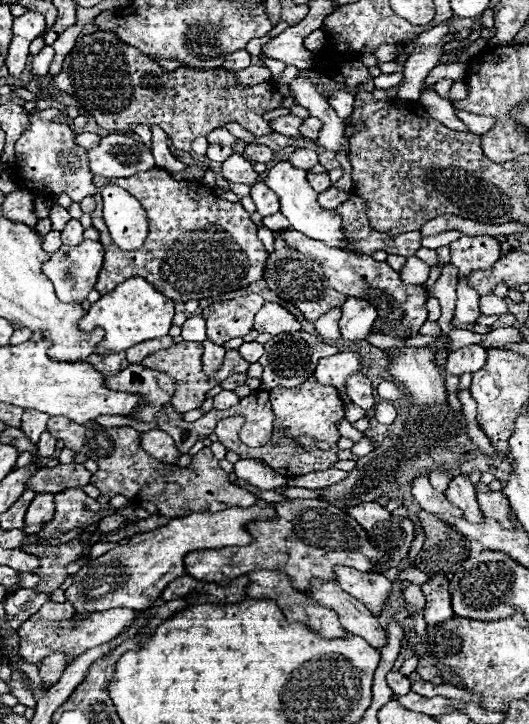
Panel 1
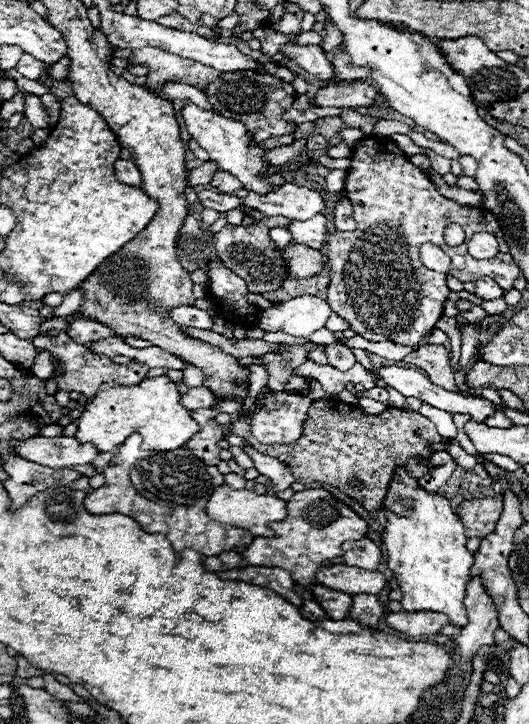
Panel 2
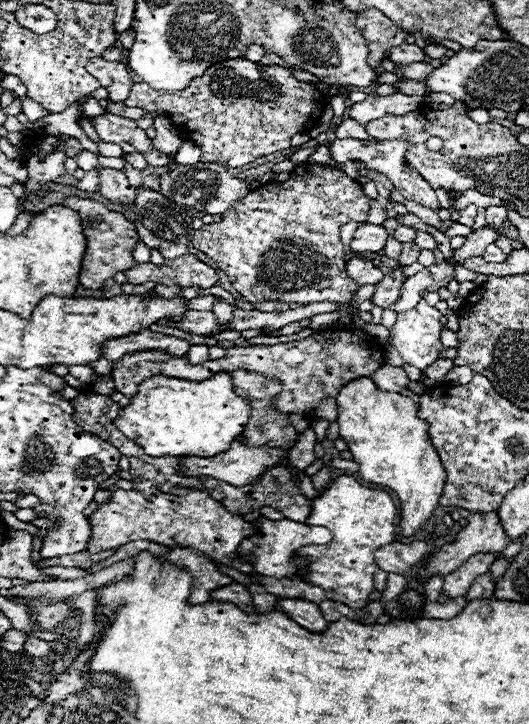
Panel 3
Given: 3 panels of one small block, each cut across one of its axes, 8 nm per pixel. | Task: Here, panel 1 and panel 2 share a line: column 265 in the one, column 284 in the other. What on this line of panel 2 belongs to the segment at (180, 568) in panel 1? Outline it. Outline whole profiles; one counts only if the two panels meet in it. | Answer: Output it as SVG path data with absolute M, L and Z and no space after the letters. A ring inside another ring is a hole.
M218 486L212 494L212 498L208 500L206 506L206 514L216 520L216 522L224 522L224 524L234 524L246 530L252 530L254 536L274 536L274 530L268 526L270 522L282 522L288 514L286 510L286 502L276 498L276 496L262 496L250 490L232 490L230 486Z

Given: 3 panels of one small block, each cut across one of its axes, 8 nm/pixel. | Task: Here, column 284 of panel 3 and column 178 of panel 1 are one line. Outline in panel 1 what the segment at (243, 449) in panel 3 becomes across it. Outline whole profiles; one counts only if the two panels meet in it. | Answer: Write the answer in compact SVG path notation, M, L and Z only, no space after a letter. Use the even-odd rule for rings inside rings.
M162 430L142 432L140 434L140 444L158 462L164 462L164 464L176 464L178 462L180 452L174 446L174 440L166 432L162 432Z

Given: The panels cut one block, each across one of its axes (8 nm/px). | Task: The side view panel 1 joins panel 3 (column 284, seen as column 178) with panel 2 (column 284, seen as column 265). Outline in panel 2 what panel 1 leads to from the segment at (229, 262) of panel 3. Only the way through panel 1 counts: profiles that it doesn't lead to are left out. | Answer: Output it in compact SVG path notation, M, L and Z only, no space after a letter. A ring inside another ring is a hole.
M290 242L286 248L280 248L284 266L288 268L288 278L290 280L302 280L310 278L322 272L326 264L326 256L320 250L312 250L306 244L296 244Z

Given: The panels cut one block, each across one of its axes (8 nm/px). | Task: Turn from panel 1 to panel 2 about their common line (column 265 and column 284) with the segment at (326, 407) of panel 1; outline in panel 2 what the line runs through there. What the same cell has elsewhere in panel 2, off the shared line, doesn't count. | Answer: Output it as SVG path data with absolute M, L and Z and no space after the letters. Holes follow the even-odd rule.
M332 398L316 400L310 406L308 416L310 418L304 424L302 438L290 446L264 446L256 442L250 432L250 412L244 420L232 422L230 432L244 438L260 454L278 458L288 464L296 482L326 482L340 488L350 498L362 502L366 510L382 508L382 500L396 466L404 466L414 478L422 478L424 472L428 472L428 466L416 464L416 458L428 458L432 454L432 450L426 448L428 442L442 442L442 436L436 432L436 426L428 418L402 408L388 408L380 416L366 416L360 408ZM416 430L420 430L420 434L416 434Z

